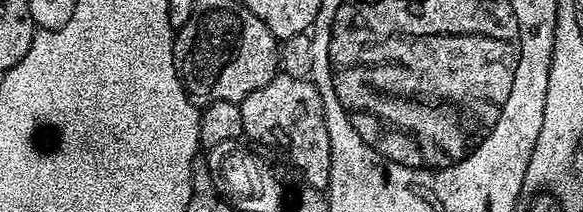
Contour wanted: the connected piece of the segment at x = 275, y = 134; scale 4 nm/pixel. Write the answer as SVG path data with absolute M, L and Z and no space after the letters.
M281 74L274 76L268 86L252 90L248 98L240 102L242 131L247 137L262 144L275 144L298 167L309 187L329 189L332 170L332 150L328 138L328 126L318 87L310 80L301 80Z

